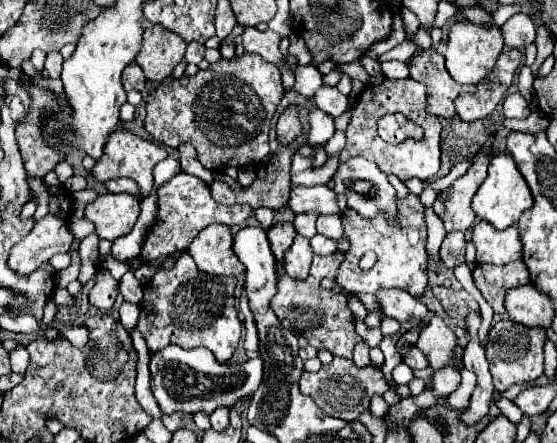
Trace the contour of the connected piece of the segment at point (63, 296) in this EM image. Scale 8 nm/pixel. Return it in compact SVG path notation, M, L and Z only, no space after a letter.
M59 286L53 290L51 300L53 300L57 306L73 306L73 304L75 304L75 298L67 292L67 288L59 288Z

